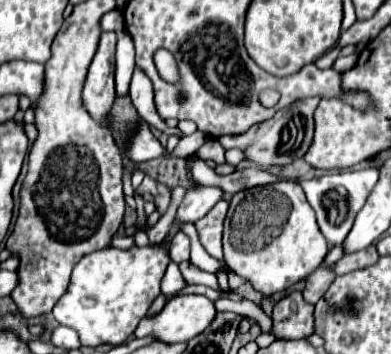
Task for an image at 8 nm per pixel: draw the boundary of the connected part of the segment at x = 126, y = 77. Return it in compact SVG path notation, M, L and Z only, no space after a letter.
M118 29L118 45L116 45L116 93L124 95L130 87L130 77L134 71L134 39L126 29Z

